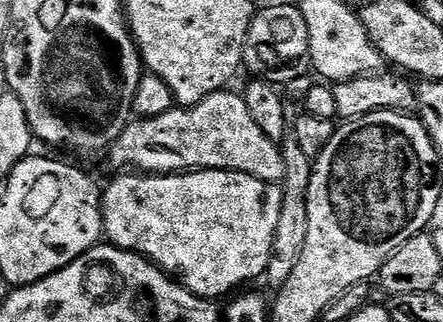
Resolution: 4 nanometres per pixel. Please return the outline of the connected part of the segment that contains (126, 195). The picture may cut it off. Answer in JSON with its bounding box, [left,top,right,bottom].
[101,168,282,301]

